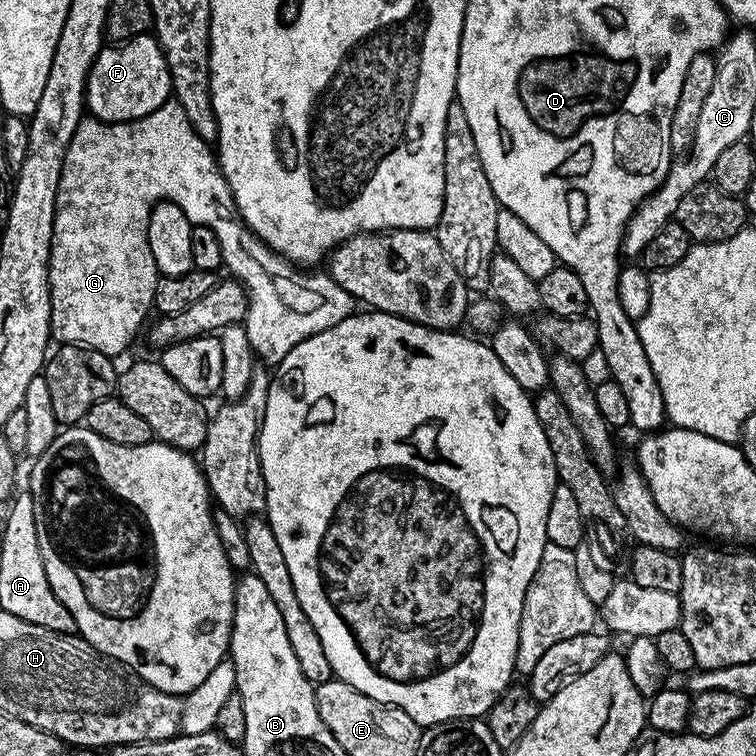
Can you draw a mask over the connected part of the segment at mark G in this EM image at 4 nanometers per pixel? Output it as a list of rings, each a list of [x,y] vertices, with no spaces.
[[[169,98],[162,106],[158,106],[158,110],[154,110],[154,114],[146,114],[142,118],[130,122],[107,124],[104,120],[85,118],[81,120],[78,130],[74,130],[74,138],[70,138],[70,146],[66,150],[66,158],[62,162],[62,178],[58,182],[54,234],[52,235],[52,249],[50,250],[50,262],[48,263],[50,318],[52,319],[51,339],[57,345],[80,344],[83,348],[98,350],[102,354],[113,358],[119,358],[131,346],[132,339],[139,334],[140,327],[143,326],[144,319],[148,316],[148,311],[151,313],[154,308],[152,299],[156,293],[160,275],[157,264],[154,262],[154,256],[150,251],[149,222],[150,210],[160,200],[169,200],[178,206],[182,206],[182,214],[186,214],[186,218],[190,218],[193,226],[200,227],[201,224],[202,227],[209,228],[216,235],[216,244],[220,247],[220,256],[224,259],[225,266],[228,267],[227,275],[238,281],[248,294],[248,309],[246,310],[243,326],[246,330],[246,338],[250,338],[252,352],[261,365],[275,366],[280,364],[282,358],[286,358],[286,354],[290,354],[290,350],[294,350],[294,346],[298,346],[298,342],[302,342],[322,330],[330,330],[330,326],[342,322],[347,316],[351,316],[357,311],[358,301],[349,292],[342,290],[342,286],[338,286],[338,282],[334,282],[334,278],[329,276],[327,271],[301,270],[284,256],[279,256],[265,240],[258,239],[252,233],[247,224],[240,218],[240,211],[236,208],[230,186],[222,174],[218,157],[210,147],[209,141],[198,138],[194,126],[190,124],[190,118],[186,118],[186,110],[182,110],[182,106],[177,104],[175,99]]]

